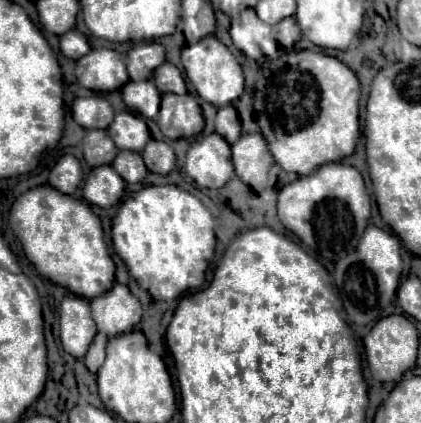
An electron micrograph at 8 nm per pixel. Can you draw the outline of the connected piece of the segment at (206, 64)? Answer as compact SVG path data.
M205 36L197 44L185 46L181 52L181 62L187 78L191 80L197 94L205 102L219 108L231 104L243 94L243 82L245 82L243 70L235 60L235 56L229 52L229 48L223 42L219 42L215 36Z

